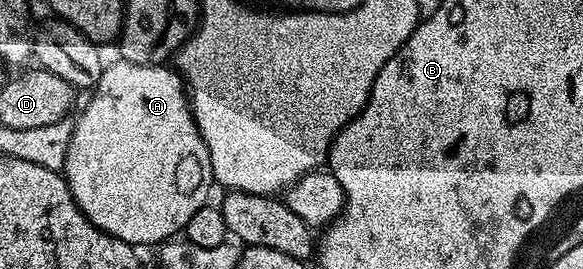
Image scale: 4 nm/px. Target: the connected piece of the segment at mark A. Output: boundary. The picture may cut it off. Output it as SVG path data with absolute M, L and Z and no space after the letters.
M115 59L115 62L108 64L103 70L101 79L95 84L95 88L90 90L87 106L79 113L79 118L74 118L71 127L71 138L69 147L65 155L65 163L62 167L62 174L67 179L67 186L77 203L81 207L84 215L93 222L101 231L121 239L126 245L142 247L142 245L152 245L158 247L172 239L178 238L186 230L189 219L193 219L193 214L208 204L211 193L211 185L215 181L213 167L209 159L209 149L205 147L205 139L201 139L199 128L195 122L195 116L191 114L191 102L187 96L187 90L183 84L182 77L174 68L166 64L142 65L141 63L129 63L122 59Z

